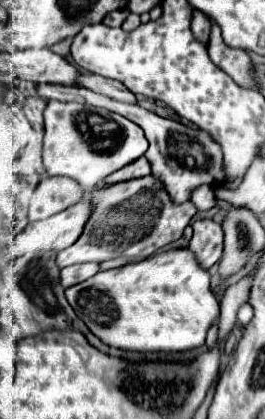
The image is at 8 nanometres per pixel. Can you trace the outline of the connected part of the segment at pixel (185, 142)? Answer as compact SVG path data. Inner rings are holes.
M36 85L36 93L46 101L50 101L50 99L76 101L76 103L86 103L86 105L94 105L94 107L104 107L104 109L114 111L114 113L134 121L136 125L140 125L146 133L146 139L150 141L146 157L152 165L152 175L164 183L164 189L170 193L172 201L176 201L176 203L188 201L190 191L198 185L208 183L212 187L218 187L224 181L220 145L208 133L204 133L200 129L192 129L192 127L186 127L178 121L164 119L164 117L160 117L140 105L118 103L110 97L92 93L90 89L82 89L82 87L74 87L74 85Z

